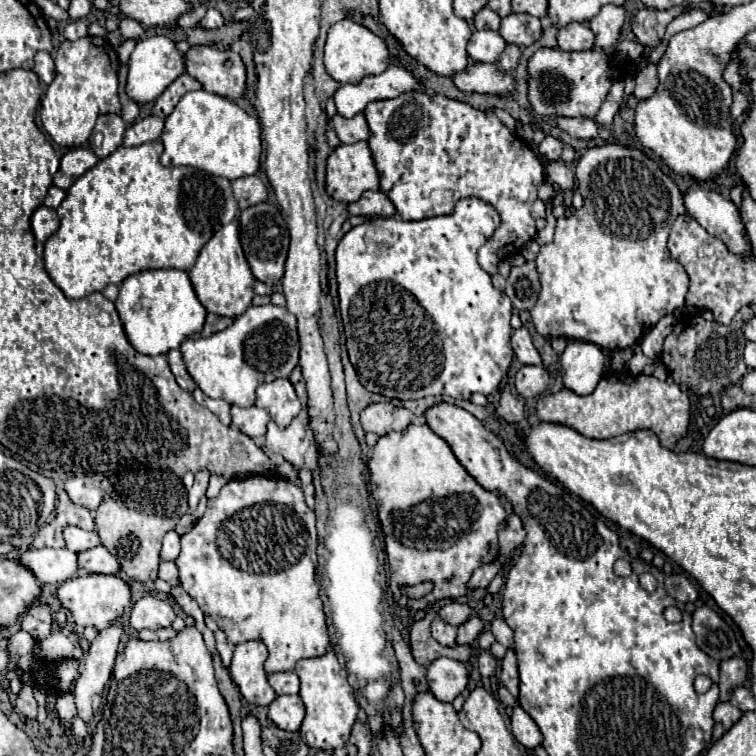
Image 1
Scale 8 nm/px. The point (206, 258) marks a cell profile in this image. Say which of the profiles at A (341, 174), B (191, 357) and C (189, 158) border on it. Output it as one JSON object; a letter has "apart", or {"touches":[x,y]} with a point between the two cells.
{"A":"apart","B":{"touches":[243,312]},"C":"apart"}

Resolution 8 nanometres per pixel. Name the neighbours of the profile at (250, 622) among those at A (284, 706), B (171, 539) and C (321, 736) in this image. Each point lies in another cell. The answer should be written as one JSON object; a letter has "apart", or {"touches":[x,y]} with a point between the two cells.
{"A":"apart","B":{"touches":[180,548]},"C":{"touches":[310,657]}}

